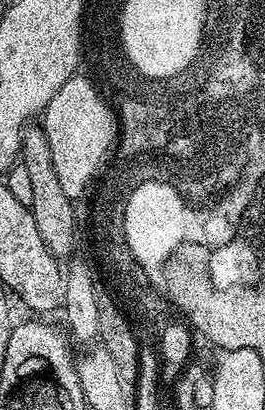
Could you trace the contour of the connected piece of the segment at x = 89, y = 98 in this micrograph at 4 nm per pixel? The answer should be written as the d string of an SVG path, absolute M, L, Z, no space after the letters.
M75 74L59 86L55 98L51 98L45 107L43 129L50 143L56 177L64 193L71 201L80 201L86 181L93 176L102 158L107 158L114 151L118 142L119 125L114 109L97 91L88 75Z

